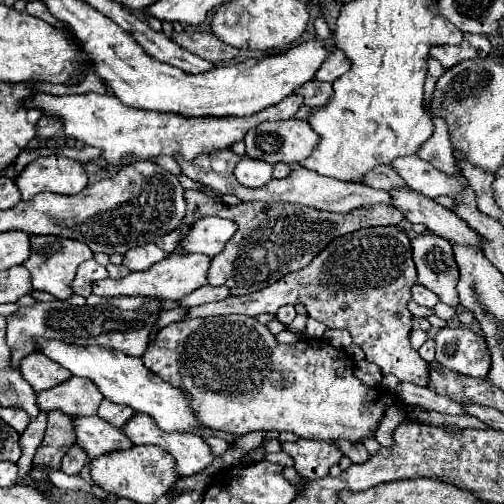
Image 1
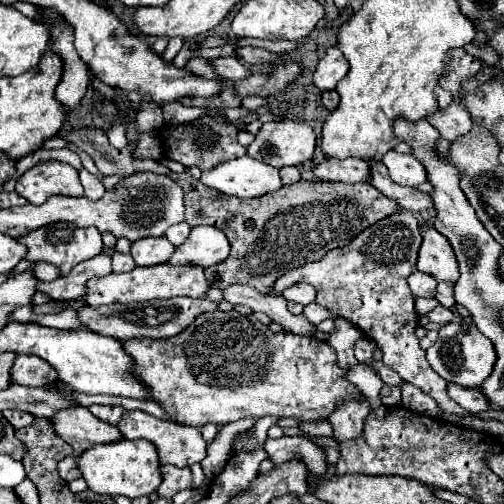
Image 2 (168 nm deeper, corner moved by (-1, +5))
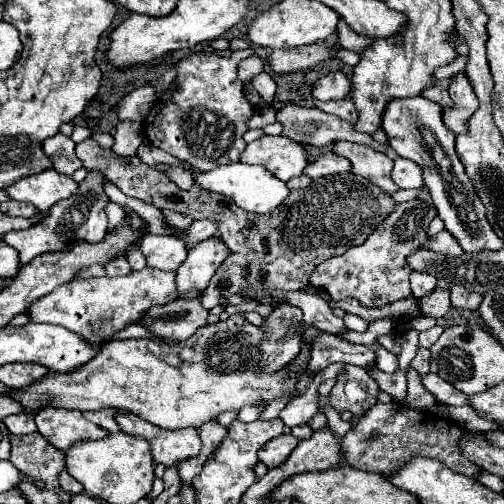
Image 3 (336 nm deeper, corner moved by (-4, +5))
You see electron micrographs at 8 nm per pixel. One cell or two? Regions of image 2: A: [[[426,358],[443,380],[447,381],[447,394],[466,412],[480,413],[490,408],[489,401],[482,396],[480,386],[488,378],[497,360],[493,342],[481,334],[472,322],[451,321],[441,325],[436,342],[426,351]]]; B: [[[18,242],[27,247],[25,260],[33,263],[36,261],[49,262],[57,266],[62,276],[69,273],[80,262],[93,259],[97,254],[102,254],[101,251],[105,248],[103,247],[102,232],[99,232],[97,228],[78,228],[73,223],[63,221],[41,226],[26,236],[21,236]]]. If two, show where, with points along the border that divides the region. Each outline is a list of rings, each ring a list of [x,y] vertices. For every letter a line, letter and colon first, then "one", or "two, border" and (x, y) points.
A: two, border (447, 383), (454, 382), (465, 387), (478, 388)
B: one

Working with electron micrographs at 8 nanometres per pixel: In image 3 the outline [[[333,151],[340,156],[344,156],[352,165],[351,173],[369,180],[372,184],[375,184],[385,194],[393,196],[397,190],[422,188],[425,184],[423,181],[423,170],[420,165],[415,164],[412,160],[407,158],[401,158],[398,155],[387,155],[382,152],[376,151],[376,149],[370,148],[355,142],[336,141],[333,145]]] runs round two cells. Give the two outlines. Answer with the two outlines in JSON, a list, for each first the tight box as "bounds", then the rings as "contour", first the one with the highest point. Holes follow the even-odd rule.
[{"bounds":[333,141,399,196],"contour":[[[336,141],[333,151],[352,165],[351,173],[369,180],[385,194],[393,196],[399,187],[391,178],[393,156],[355,142]]]},{"bounds":[391,155,425,189],"contour":[[[398,155],[393,156],[391,178],[399,189],[419,189],[425,185],[421,166],[415,164],[412,160],[401,158],[401,156]]]}]

